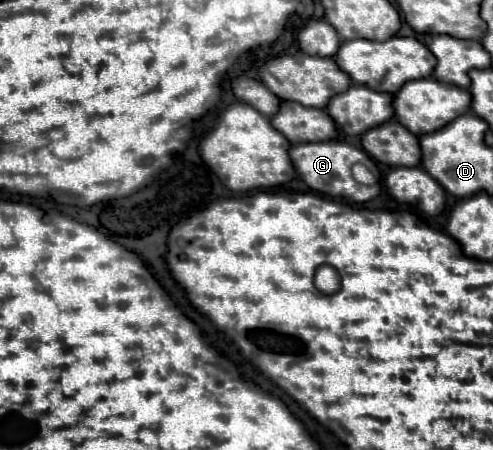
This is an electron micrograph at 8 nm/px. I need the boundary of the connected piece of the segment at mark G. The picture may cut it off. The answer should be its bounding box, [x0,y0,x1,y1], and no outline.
[290,141,382,203]

